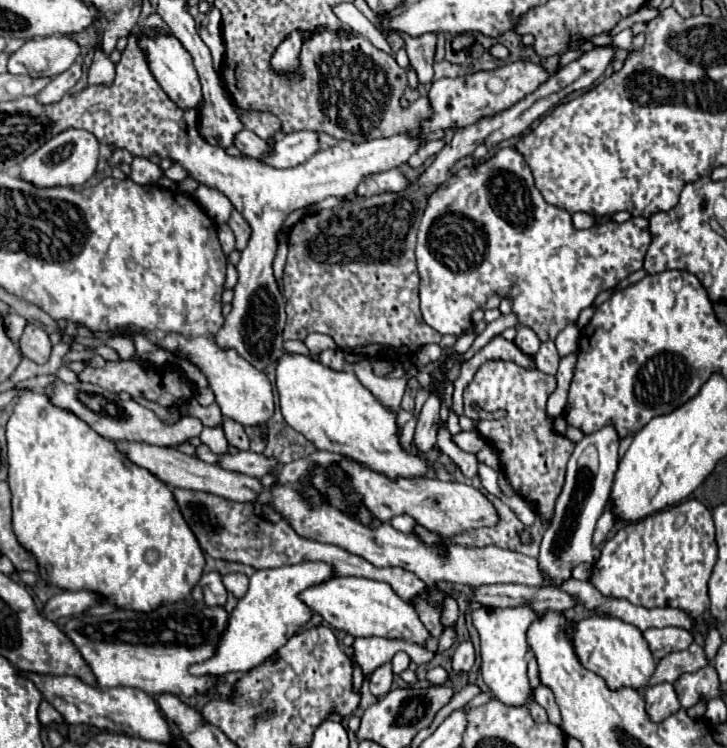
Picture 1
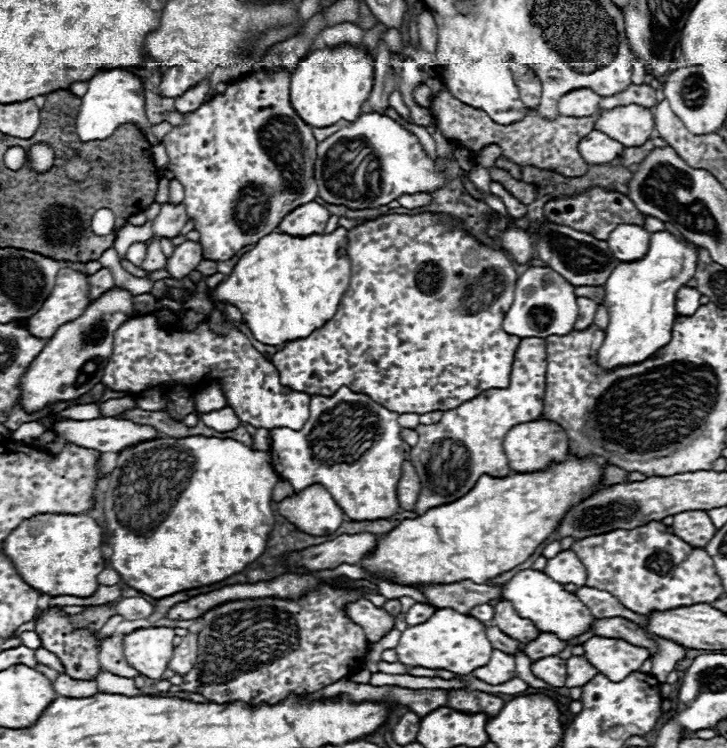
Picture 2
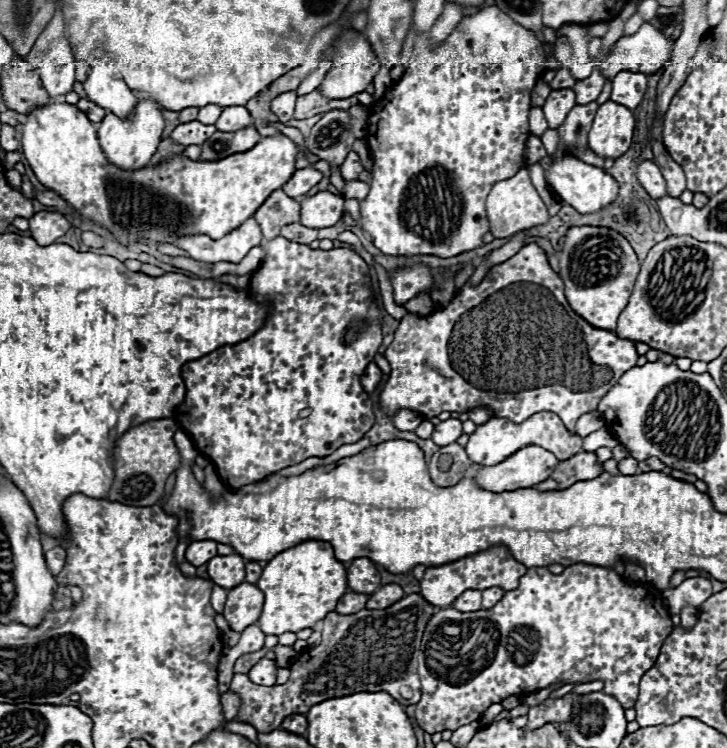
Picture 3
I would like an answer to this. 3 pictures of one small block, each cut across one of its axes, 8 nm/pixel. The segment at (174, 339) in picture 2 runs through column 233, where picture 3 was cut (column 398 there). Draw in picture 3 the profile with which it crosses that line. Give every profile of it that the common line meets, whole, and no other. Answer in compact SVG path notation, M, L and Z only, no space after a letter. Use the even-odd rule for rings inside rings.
M528 244L510 260L496 264L478 286L466 282L448 306L428 316L408 314L400 320L396 338L384 352L392 372L380 392L380 408L388 416L400 408L408 408L432 418L440 412L468 412L484 406L490 408L494 416L508 418L516 424L536 412L556 412L564 420L568 432L576 434L574 426L578 418L594 412L598 400L602 400L624 372L634 368L638 360L634 344L636 342L622 340L582 320L568 306L564 282L550 268L544 250L536 244Z

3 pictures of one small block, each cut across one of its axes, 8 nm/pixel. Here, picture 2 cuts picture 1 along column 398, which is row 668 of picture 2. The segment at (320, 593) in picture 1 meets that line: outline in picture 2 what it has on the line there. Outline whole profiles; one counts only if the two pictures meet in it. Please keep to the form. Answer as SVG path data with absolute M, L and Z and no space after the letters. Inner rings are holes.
M592 636L584 646L584 656L598 668L600 674L618 682L630 672L640 670L640 666L650 658L648 648L634 646L622 638L602 638Z

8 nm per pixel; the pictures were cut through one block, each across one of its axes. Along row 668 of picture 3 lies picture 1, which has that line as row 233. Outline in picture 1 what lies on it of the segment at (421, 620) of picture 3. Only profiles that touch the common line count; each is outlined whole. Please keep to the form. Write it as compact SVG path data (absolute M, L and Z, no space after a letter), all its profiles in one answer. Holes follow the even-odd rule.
M594 48L590 52L584 52L578 60L570 62L556 74L552 74L538 90L522 98L522 102L516 102L510 106L510 110L504 110L502 114L496 114L492 118L482 118L466 128L458 128L454 138L436 154L434 162L404 188L402 192L386 192L370 198L354 196L352 200L342 202L338 208L332 210L318 210L314 214L306 214L300 222L296 222L290 230L290 250L288 260L282 274L282 286L286 292L286 328L282 332L284 340L304 340L312 332L328 334L336 340L342 348L356 348L362 344L378 342L384 346L384 356L390 360L396 360L402 354L414 354L420 346L440 342L440 334L430 328L420 314L420 300L418 300L418 284L420 276L416 270L416 258L414 258L414 246L416 246L416 230L420 226L422 214L428 206L428 198L432 192L442 186L442 182L448 178L452 166L458 162L458 158L470 156L476 146L486 144L494 146L502 140L520 136L526 128L530 128L538 118L542 118L550 108L554 108L558 102L562 102L570 92L582 90L592 86L606 70L606 66L614 58L614 48Z

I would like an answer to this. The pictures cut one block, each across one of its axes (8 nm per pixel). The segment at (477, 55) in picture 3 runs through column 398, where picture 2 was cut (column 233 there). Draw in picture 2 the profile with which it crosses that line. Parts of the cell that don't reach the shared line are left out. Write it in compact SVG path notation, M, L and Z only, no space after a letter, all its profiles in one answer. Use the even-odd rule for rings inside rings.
M264 70L228 82L222 94L214 94L194 112L184 114L184 124L174 126L162 138L162 146L168 152L166 170L174 172L174 180L184 186L186 220L194 220L194 230L200 232L200 246L206 260L228 260L240 248L256 244L260 238L274 232L280 220L294 208L302 206L308 198L318 196L314 180L316 162L316 138L312 126L308 126L294 106L290 104L290 70L278 70L268 74Z

